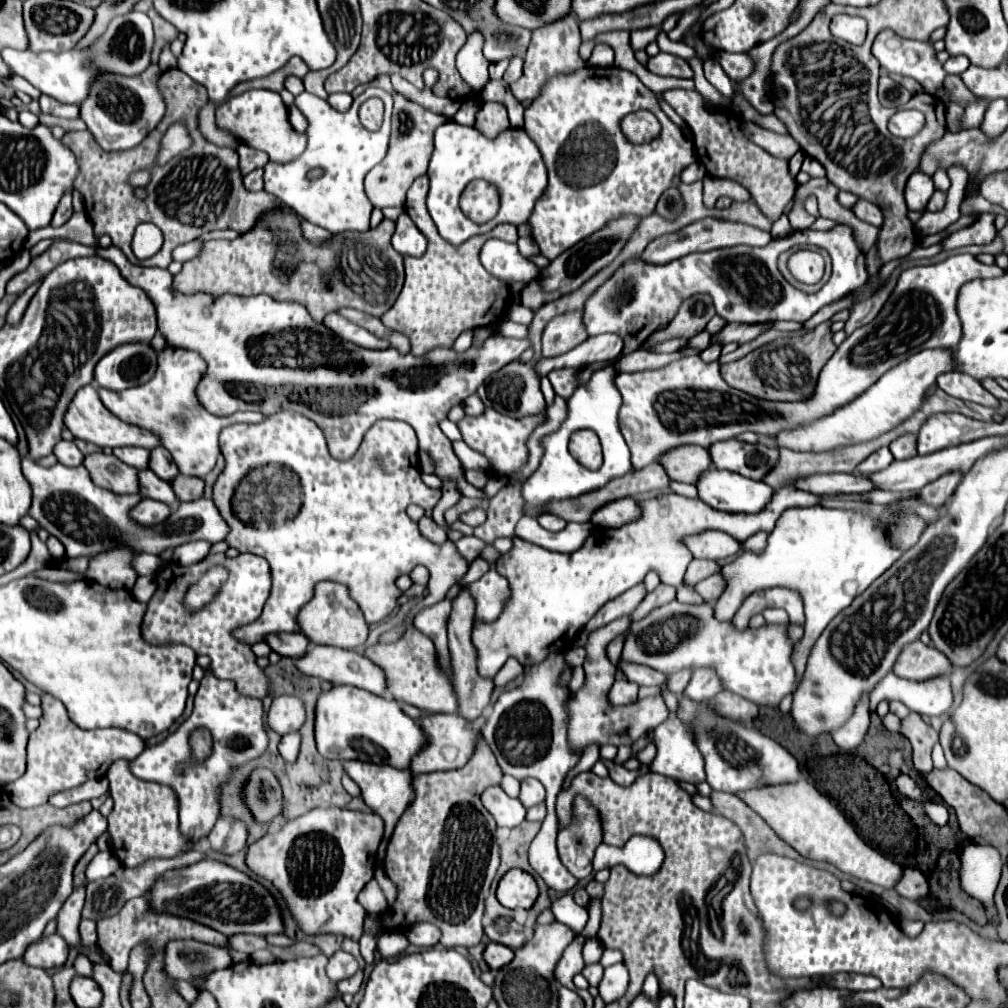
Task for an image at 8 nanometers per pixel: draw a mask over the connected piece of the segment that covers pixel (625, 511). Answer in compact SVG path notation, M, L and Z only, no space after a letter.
M618 498L608 504L604 504L600 510L596 510L590 518L594 526L606 526L606 528L620 528L632 518L638 518L638 504L634 498Z

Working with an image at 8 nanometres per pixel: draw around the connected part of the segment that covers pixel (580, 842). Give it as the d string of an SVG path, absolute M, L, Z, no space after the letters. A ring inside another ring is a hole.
M576 796L572 802L572 822L558 830L560 862L576 880L592 878L592 858L600 842L602 826L598 810L584 796Z

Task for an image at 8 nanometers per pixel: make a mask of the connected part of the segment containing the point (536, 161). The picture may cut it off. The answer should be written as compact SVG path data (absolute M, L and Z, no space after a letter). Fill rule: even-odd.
M446 122L436 130L434 142L436 142L436 148L428 168L428 178L430 178L428 212L438 232L450 244L462 244L474 234L486 234L502 222L510 222L514 226L528 222L528 216L532 214L532 206L536 204L536 198L546 188L546 166L542 162L542 154L538 146L528 138L524 130L508 128L496 140L488 140L476 128L468 128L456 122ZM476 178L484 178L496 184L502 194L500 212L486 224L472 222L470 218L462 214L458 206L462 190L466 188L470 180L476 180Z

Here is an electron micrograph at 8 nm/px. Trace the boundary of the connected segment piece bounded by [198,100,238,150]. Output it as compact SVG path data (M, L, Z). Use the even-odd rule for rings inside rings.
M208 100L206 106L200 110L200 116L198 116L198 128L200 128L200 134L216 144L216 146L224 146L224 148L230 148L230 150L236 150L238 148L238 140L230 134L224 134L216 128L216 120L214 120L214 110L216 106Z

